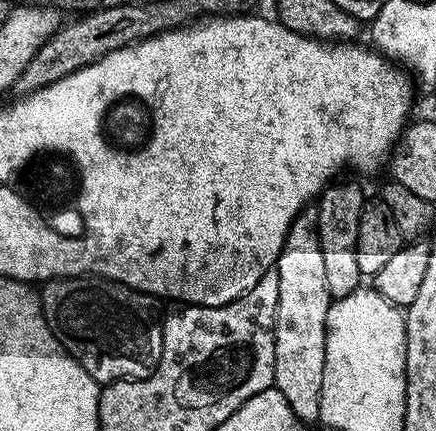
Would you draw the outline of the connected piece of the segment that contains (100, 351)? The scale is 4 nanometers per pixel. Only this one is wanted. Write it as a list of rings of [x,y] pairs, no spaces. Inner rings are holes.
[[[60,278],[42,285],[43,313],[61,346],[101,386],[117,380],[143,380],[155,373],[163,353],[163,320],[156,297],[138,292],[115,280],[102,278]]]

